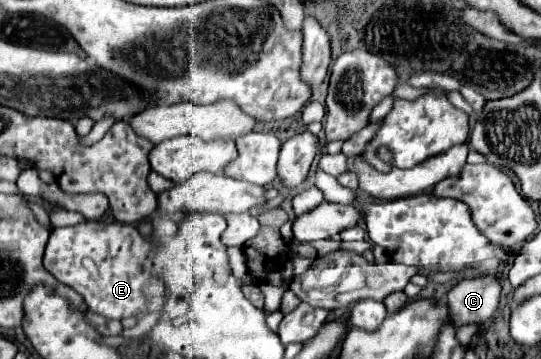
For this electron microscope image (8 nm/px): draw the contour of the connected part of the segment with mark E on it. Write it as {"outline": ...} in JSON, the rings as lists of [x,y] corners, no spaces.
{"outline":[[[78,223],[52,231],[44,251],[44,269],[60,283],[78,291],[90,311],[108,319],[136,317],[146,303],[142,289],[148,277],[142,273],[142,263],[148,251],[150,243],[134,225]]]}

